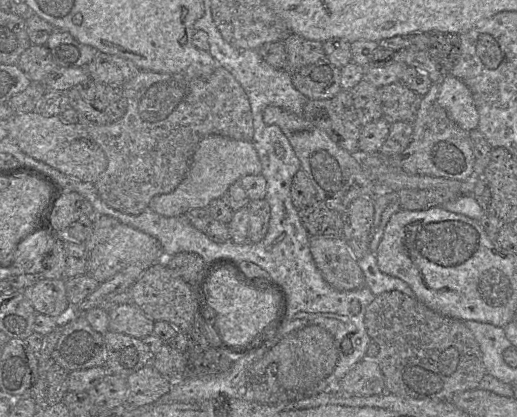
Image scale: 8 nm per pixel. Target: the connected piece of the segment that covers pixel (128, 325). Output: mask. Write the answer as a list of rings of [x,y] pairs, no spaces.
[[[132,302],[108,311],[109,330],[143,339],[153,334],[154,320]]]

